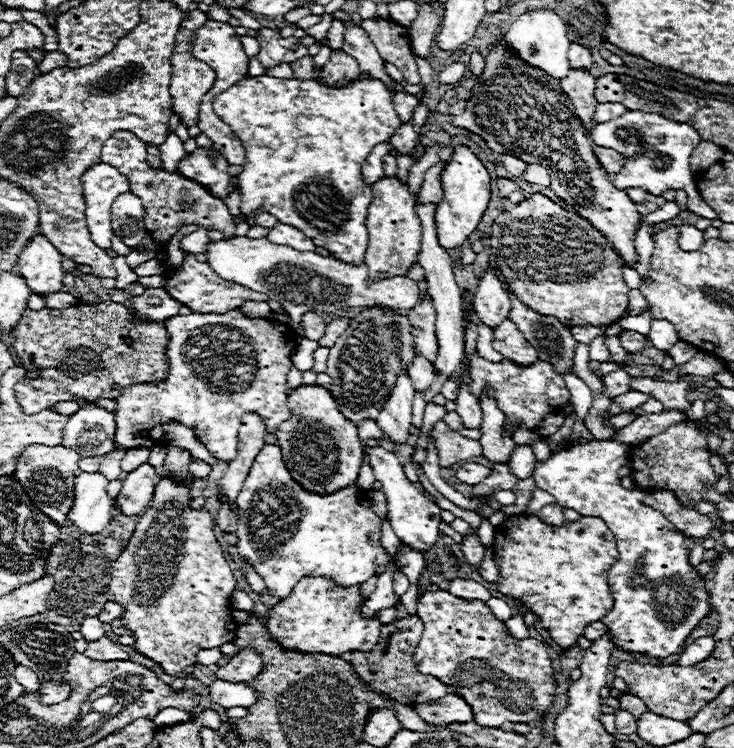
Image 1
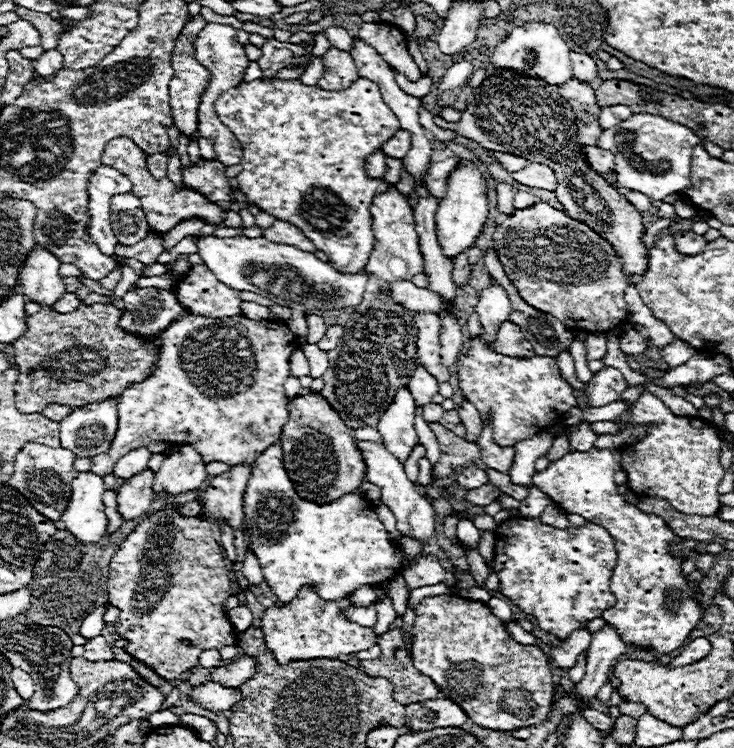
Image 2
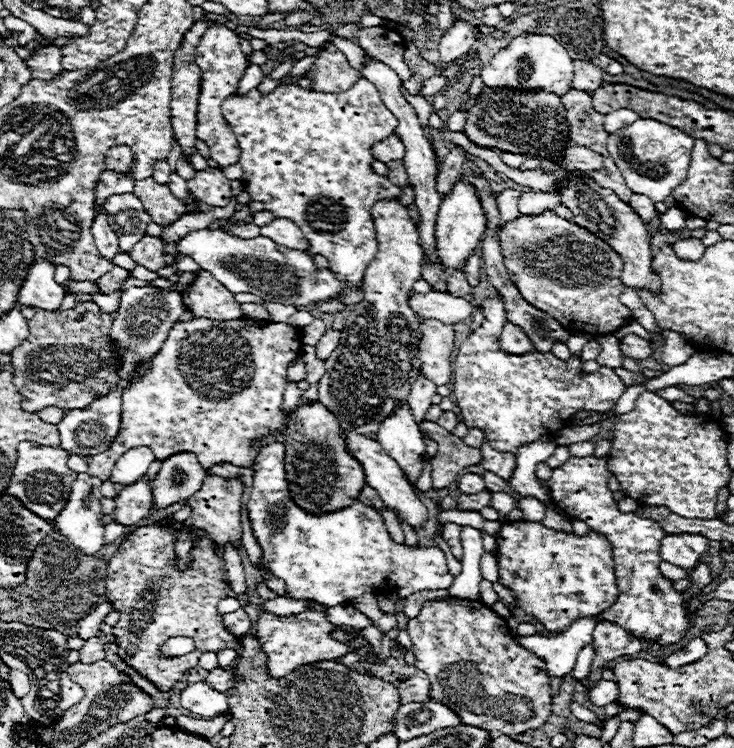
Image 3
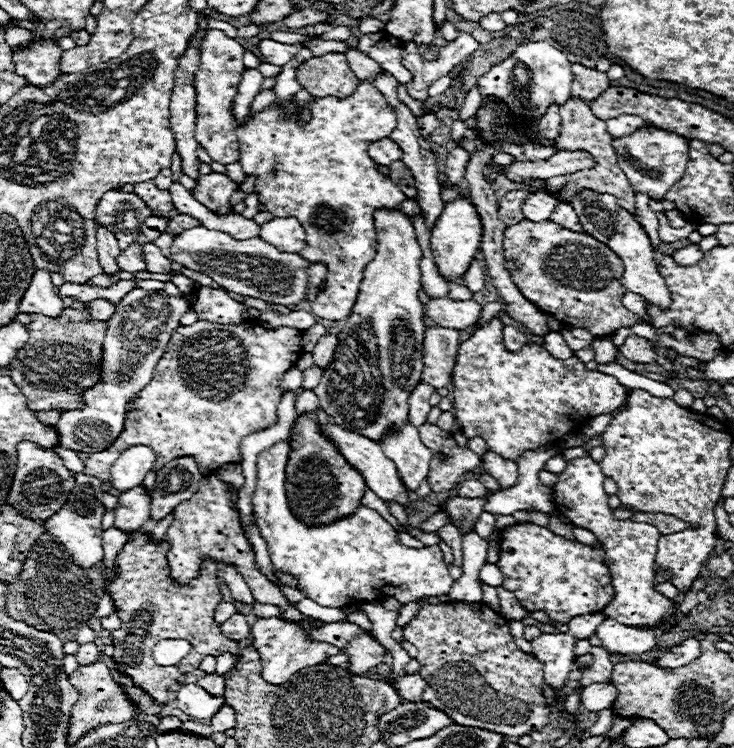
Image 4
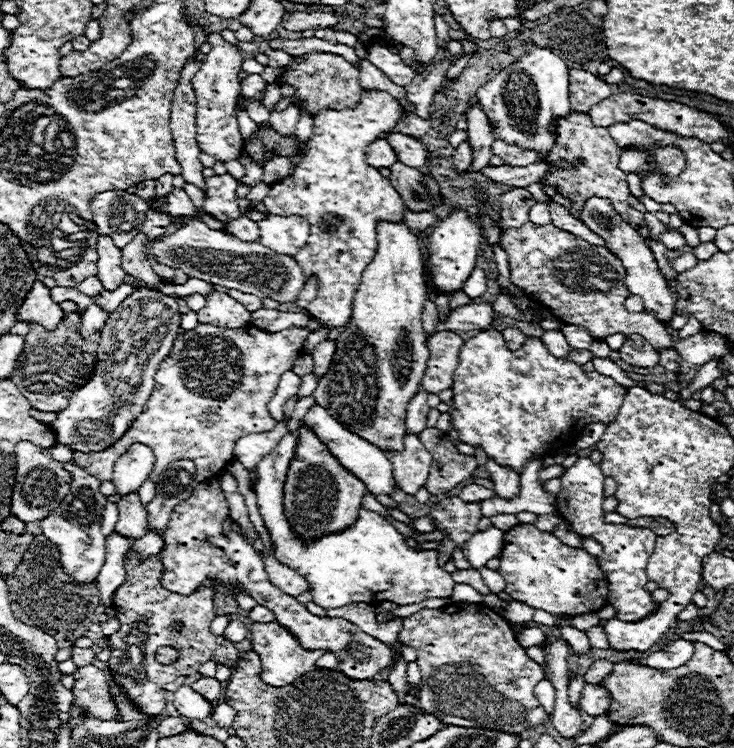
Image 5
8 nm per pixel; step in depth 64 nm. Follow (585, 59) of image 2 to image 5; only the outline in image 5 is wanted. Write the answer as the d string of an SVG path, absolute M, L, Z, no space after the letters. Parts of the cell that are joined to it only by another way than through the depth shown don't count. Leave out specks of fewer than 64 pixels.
M578 68L570 70L570 108L572 110L588 112L592 104L604 100L604 96L608 94L612 94L612 84L608 84L604 78Z

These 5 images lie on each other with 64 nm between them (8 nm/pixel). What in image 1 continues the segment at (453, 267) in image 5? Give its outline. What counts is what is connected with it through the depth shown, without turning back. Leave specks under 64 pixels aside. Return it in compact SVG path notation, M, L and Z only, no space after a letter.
M456 146L452 152L452 158L446 162L442 170L442 190L444 198L436 206L436 226L440 236L440 246L450 250L456 246L464 246L468 234L472 234L486 212L486 206L490 202L490 172L480 162L480 158L466 146Z

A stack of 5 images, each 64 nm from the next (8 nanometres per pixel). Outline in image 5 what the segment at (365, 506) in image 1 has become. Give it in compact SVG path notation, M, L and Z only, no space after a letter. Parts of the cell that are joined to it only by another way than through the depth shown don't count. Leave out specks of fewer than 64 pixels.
M288 434L284 436L278 446L266 454L260 464L258 464L258 482L254 486L256 492L256 502L258 502L258 510L262 514L264 526L270 532L270 540L274 546L274 556L280 564L286 564L288 568L296 570L300 576L306 578L308 586L310 586L310 594L314 598L314 602L322 608L340 608L346 604L354 604L354 602L366 602L366 604L378 604L382 602L382 592L388 592L388 602L396 602L400 606L406 604L416 604L422 602L426 598L448 598L452 594L454 588L454 580L452 576L444 570L444 566L438 564L438 552L434 548L430 550L412 550L406 546L404 542L404 534L400 534L392 524L388 524L380 514L372 512L372 510L360 510L360 516L356 520L356 524L348 526L342 532L334 532L334 534L324 534L320 538L314 540L300 540L298 534L292 530L288 518L284 516L284 480L286 480L286 472L288 472L288 464L294 458L294 450L296 450L296 436Z

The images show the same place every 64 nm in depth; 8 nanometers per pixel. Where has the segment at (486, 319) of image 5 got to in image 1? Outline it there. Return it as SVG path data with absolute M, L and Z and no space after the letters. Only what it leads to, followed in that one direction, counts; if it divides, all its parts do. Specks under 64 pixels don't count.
M238 236L234 240L220 240L208 244L208 264L218 276L226 280L236 280L256 292L268 292L272 300L280 302L284 310L292 316L292 328L302 336L300 316L304 312L336 312L350 306L370 306L382 304L396 310L408 310L418 300L418 288L414 280L406 276L378 278L370 286L366 282L366 264L346 264L334 256L320 256L316 252L298 252L288 246L272 244L268 238L246 238Z

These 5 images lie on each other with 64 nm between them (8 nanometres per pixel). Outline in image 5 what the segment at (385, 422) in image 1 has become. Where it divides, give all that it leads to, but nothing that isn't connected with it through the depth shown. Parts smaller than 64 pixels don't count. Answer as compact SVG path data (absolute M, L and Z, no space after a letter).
M404 434L404 450L388 450L386 456L392 460L396 486L406 494L416 494L424 486L432 464L432 456L420 438L416 434Z

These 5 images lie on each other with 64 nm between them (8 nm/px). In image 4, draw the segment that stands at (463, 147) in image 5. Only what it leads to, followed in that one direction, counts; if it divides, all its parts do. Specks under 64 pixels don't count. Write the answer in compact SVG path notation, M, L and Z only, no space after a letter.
M456 146L448 154L448 158L446 158L446 172L444 172L446 178L448 178L446 184L460 184L462 182L468 160L470 160L470 154L464 148L460 148L460 146Z

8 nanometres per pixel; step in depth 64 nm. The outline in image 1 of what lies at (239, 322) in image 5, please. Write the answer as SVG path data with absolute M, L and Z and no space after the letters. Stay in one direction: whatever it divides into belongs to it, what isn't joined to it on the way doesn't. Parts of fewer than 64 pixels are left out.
M184 252L184 262L182 266L172 268L170 272L166 272L164 276L166 282L166 290L172 298L180 300L184 306L188 306L194 312L228 312L228 310L236 310L240 308L246 300L254 300L254 302L268 302L270 298L262 292L254 292L250 288L244 288L236 282L230 280L222 280L208 262L198 262L196 254L192 252Z

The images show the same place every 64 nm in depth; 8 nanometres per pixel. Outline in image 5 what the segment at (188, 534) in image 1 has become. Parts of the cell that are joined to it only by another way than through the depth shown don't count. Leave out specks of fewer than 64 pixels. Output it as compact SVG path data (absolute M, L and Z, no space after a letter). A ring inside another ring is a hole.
M128 550L124 568L126 578L116 588L112 598L112 610L120 620L120 630L108 638L108 646L112 650L108 664L114 680L142 708L142 712L148 714L148 718L154 718L164 710L164 686L168 682L174 682L178 676L196 674L200 664L206 660L234 666L240 652L224 636L214 636L210 632L210 622L216 614L212 580L206 580L206 584L196 588L192 594L182 596L162 586L160 580L164 574L164 564L160 562L160 554L140 560L134 550ZM176 622L182 622L182 630L174 628ZM166 644L182 648L182 656L170 666L156 662L156 648Z

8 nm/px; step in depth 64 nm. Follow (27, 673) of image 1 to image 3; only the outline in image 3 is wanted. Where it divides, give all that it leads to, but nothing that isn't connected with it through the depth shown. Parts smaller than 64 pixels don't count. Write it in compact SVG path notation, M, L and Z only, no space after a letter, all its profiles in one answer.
M10 670L8 682L12 684L12 692L16 692L16 696L20 698L24 698L30 692L30 678L20 670Z

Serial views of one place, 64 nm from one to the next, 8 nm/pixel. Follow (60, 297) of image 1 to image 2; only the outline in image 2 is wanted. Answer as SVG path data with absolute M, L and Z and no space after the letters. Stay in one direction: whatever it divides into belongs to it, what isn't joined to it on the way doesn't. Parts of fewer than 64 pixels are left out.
M66 292L66 294L52 306L52 310L56 310L56 312L70 312L72 308L78 308L78 304L80 304L80 300L76 298L76 294Z

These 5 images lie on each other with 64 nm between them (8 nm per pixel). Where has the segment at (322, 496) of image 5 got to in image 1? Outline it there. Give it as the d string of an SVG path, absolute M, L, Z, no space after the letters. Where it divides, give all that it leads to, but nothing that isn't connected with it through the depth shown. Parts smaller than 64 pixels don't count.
M302 384L288 392L288 408L292 416L280 424L276 438L292 478L300 482L302 488L316 494L332 494L344 486L356 484L362 466L362 442L356 424L344 418L328 388Z

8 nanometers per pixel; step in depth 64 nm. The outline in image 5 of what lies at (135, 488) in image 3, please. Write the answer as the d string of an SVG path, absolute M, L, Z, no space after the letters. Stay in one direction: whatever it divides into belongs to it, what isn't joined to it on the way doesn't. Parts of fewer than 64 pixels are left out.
M138 492L120 496L118 500L118 522L116 532L126 538L142 538L148 530L148 510L142 504Z

